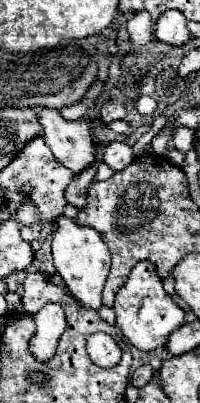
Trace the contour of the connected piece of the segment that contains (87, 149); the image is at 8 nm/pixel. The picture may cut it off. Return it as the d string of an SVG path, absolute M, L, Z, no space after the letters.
M42 108L38 112L38 120L44 130L42 138L60 164L70 168L74 174L78 174L80 168L86 168L84 164L92 164L94 150L88 126L94 122L94 118L70 122L64 120L58 110Z

